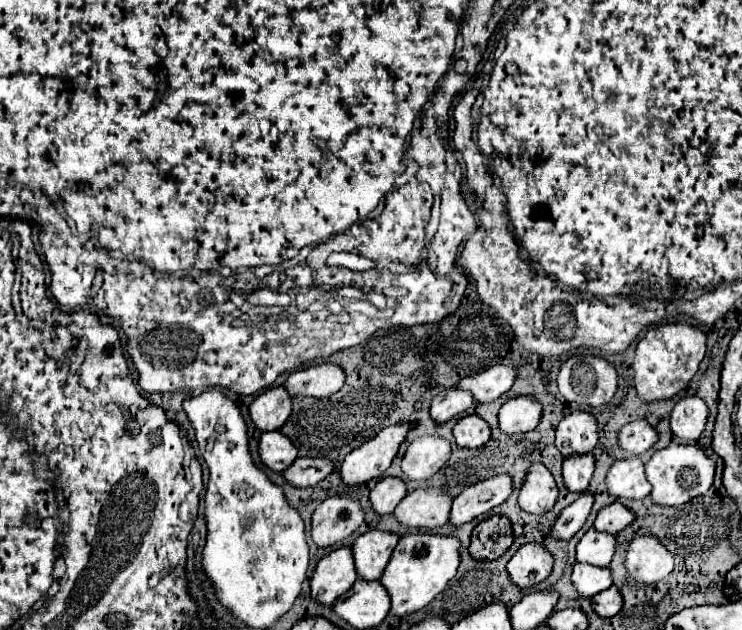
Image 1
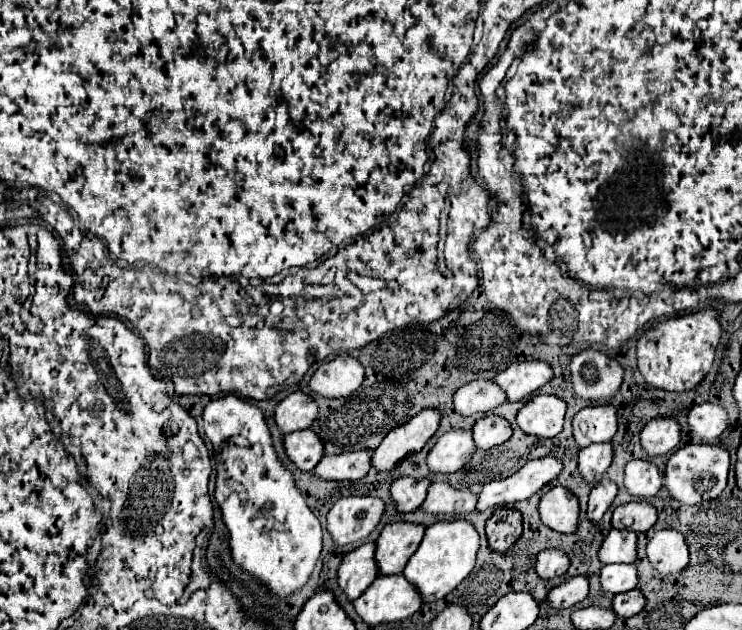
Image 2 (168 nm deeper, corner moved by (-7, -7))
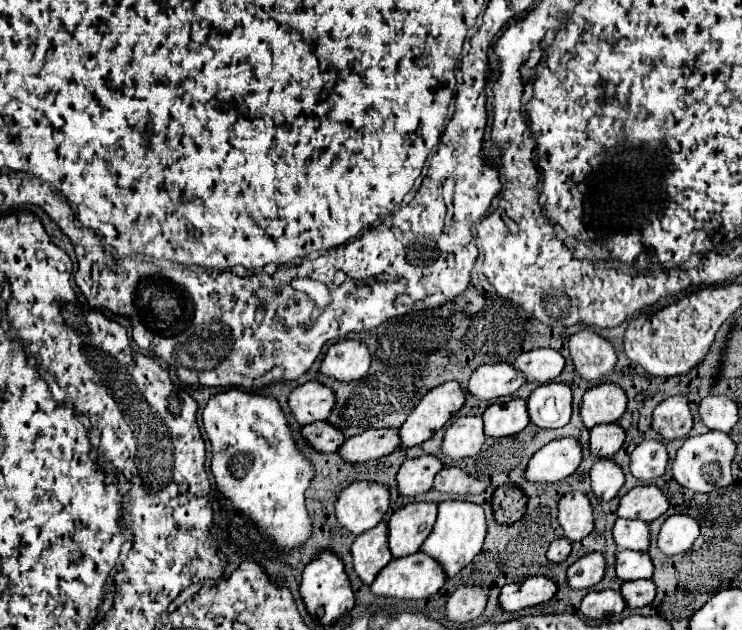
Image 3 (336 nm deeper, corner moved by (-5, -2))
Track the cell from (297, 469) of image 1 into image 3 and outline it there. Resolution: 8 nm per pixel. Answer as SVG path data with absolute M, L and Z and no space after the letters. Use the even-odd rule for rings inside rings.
M382 428L382 430L368 430L354 438L348 438L338 452L340 456L344 456L344 460L358 464L388 456L398 448L398 444L400 444L398 430Z

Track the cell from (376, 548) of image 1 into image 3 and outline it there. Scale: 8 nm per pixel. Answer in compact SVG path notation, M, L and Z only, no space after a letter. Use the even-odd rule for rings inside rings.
M418 502L398 508L388 520L388 546L394 558L410 556L428 538L434 520L436 504Z

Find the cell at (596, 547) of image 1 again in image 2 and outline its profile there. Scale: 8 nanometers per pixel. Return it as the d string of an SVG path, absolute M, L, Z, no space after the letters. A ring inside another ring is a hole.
M612 529L600 547L602 563L634 563L636 561L636 533L626 529Z

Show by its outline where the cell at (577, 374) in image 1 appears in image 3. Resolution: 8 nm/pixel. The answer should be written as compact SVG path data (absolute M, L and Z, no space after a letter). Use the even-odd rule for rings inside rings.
M582 330L570 336L570 358L576 372L588 382L600 382L614 372L614 346L594 330Z

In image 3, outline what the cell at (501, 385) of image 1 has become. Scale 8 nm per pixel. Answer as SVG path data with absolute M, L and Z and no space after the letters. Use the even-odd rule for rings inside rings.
M536 348L530 352L522 352L514 368L524 374L526 382L552 382L564 368L564 356L552 348Z

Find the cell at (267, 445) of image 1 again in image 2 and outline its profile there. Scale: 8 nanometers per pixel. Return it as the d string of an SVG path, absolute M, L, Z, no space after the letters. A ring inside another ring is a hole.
M310 429L306 431L294 431L284 437L284 447L288 457L302 469L302 471L312 471L320 459L324 457L324 443L322 439L312 433Z

